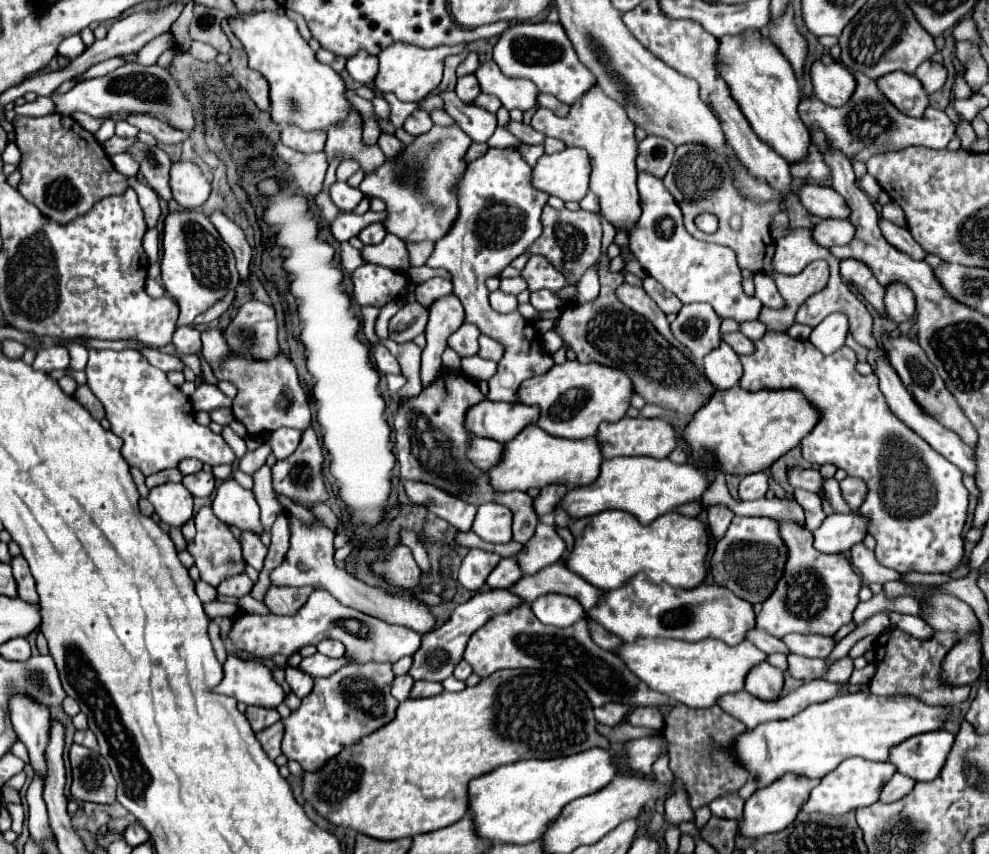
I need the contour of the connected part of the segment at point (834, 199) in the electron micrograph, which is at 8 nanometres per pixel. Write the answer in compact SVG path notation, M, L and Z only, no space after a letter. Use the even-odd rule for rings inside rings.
M803 184L795 190L799 196L801 204L815 216L819 218L837 218L845 220L849 218L851 210L845 202L845 198L835 192L831 186L821 186L821 184Z

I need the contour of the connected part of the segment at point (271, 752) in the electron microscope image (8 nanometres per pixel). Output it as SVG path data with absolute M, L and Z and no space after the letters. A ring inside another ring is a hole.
M275 722L257 734L257 740L261 740L261 746L271 760L275 760L281 754L281 738L283 738L283 724L281 722Z

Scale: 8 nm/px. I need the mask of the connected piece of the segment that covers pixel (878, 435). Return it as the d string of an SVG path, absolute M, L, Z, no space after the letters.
M767 330L761 340L753 342L753 354L739 356L743 364L741 386L745 390L783 390L799 388L807 400L821 410L821 420L801 442L803 458L811 464L823 466L833 464L847 472L847 476L861 478L867 484L867 494L863 504L855 510L869 520L867 532L877 540L875 556L877 560L901 574L905 572L927 572L943 574L953 572L963 562L963 524L967 518L967 488L961 482L961 470L955 468L947 458L939 456L921 436L917 436L907 424L893 416L883 392L879 390L879 380L875 374L861 376L855 370L855 352L847 346L825 356L809 340L795 340L783 332Z

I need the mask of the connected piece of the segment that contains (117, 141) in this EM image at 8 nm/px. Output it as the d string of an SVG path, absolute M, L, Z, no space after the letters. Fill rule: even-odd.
M113 136L109 138L107 142L103 142L103 150L107 152L107 156L113 156L113 154L121 154L121 152L127 152L127 148L135 142L135 138L119 138L119 136Z

